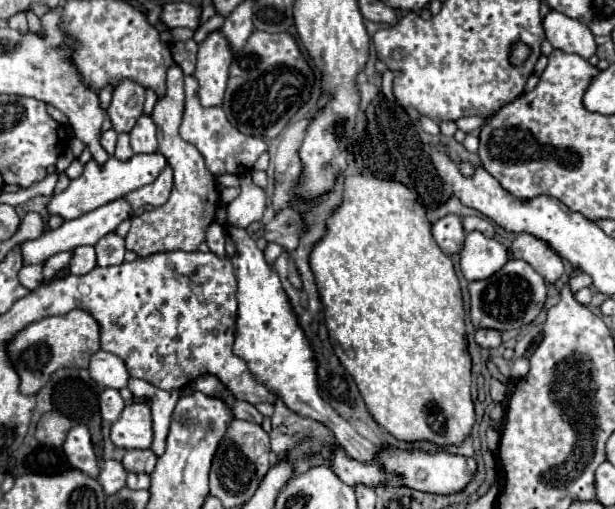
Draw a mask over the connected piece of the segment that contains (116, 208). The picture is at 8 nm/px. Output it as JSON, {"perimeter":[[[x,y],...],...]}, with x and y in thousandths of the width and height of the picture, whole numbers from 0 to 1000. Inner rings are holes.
{"perimeter":[[[195,387],[195,391],[185,391],[185,399],[172,399],[133,426],[124,426],[124,430],[114,430],[114,434],[104,434],[94,450],[78,450],[68,466],[62,470],[52,470],[52,473],[39,473],[36,477],[36,505],[39,505],[39,517],[49,521],[49,517],[72,517],[81,501],[88,497],[98,497],[98,493],[117,493],[120,485],[127,481],[153,481],[163,466],[169,466],[172,458],[185,454],[202,430],[211,430],[218,422],[218,411],[211,407],[211,399]]]}

